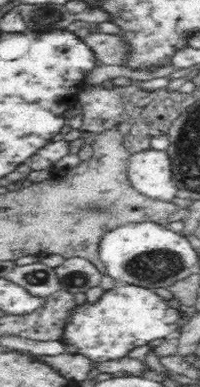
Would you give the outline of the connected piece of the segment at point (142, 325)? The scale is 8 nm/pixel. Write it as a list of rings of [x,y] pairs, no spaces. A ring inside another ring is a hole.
[[[117,283],[111,290],[104,291],[96,304],[74,306],[60,341],[72,345],[78,356],[86,356],[92,362],[118,361],[128,357],[130,350],[137,346],[170,336],[178,337],[183,323],[181,318],[178,306],[158,296],[153,289]]]

